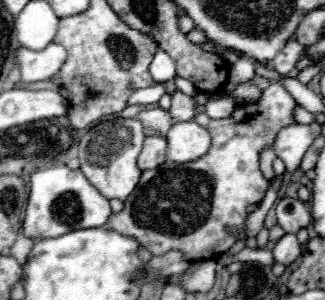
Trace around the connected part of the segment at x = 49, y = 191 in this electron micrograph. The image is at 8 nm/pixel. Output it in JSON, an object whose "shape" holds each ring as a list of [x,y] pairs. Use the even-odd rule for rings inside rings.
{"shape":[[[54,165],[48,169],[40,169],[30,179],[30,197],[24,217],[24,235],[30,239],[46,239],[60,237],[74,229],[88,227],[104,227],[108,217],[112,215],[110,203],[102,197],[82,175],[80,169],[68,169],[66,165]]]}

